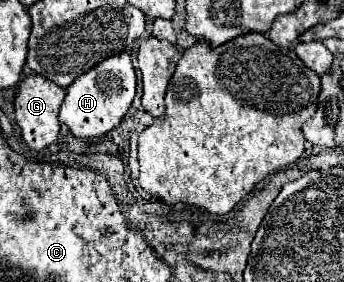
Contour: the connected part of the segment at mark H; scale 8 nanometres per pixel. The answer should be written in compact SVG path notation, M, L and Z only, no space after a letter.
M118 53L102 61L82 77L78 77L78 81L74 81L66 89L66 97L60 107L60 123L66 125L70 133L78 139L100 139L122 123L124 115L132 105L134 95L136 95L136 73L132 59L128 53Z

